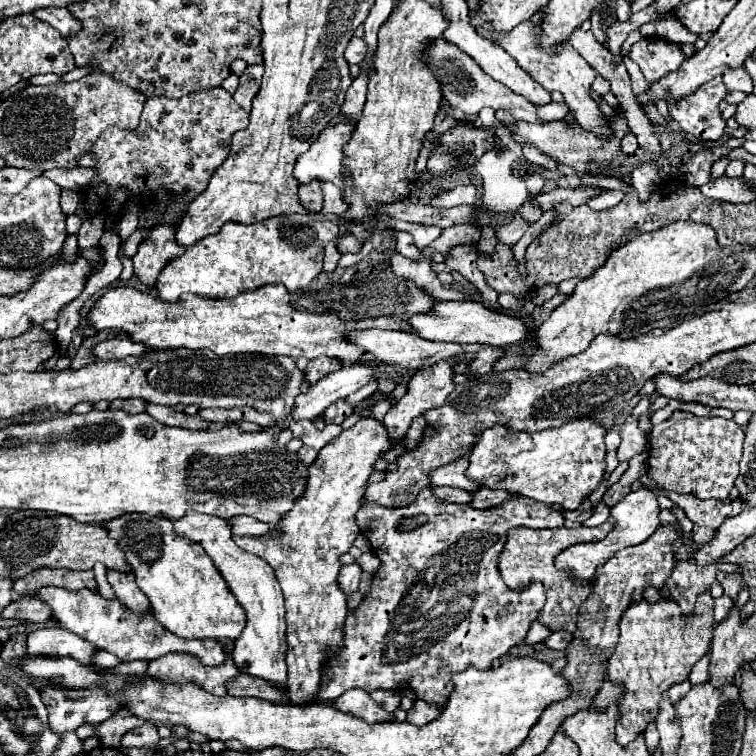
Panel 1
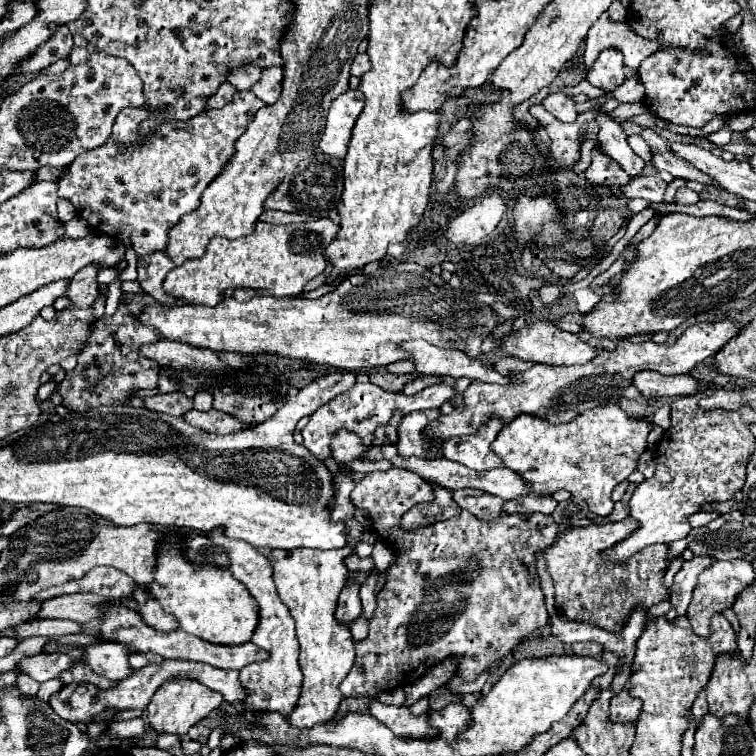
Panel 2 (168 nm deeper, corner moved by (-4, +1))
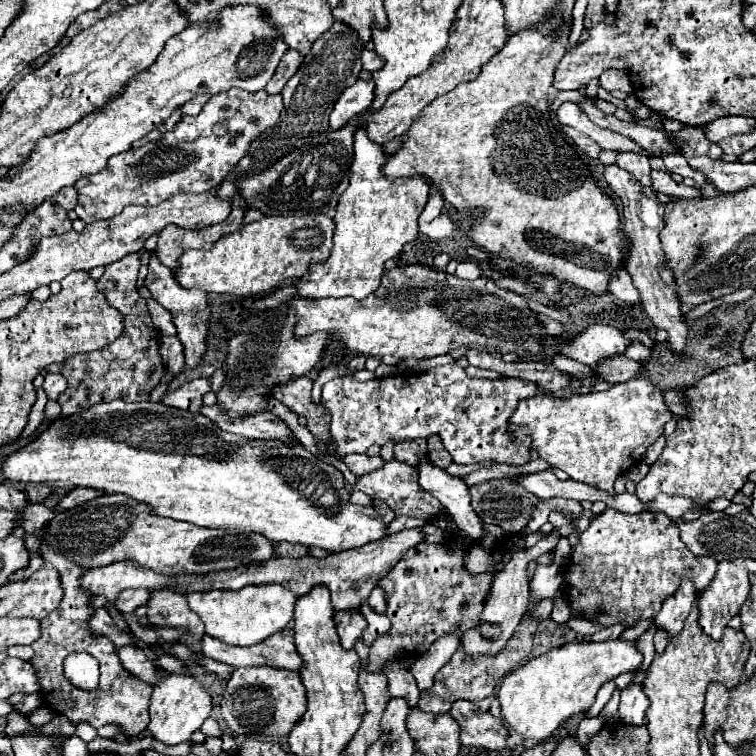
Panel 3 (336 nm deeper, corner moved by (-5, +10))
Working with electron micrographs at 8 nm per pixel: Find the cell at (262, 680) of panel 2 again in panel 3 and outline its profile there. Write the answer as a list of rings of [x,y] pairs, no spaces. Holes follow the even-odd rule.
[[[247,667],[235,669],[225,687],[221,715],[233,735],[275,735],[283,737],[301,721],[307,711],[307,697],[299,673],[285,669]]]

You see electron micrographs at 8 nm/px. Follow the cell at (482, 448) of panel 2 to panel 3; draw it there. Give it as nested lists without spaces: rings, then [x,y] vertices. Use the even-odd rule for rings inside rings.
[[[459,365],[435,367],[435,369],[429,369],[429,371],[421,373],[421,375],[417,375],[417,373],[407,375],[407,377],[403,377],[403,375],[389,375],[389,377],[383,377],[383,379],[371,379],[371,381],[365,381],[365,383],[355,381],[353,377],[337,377],[337,379],[325,383],[325,387],[323,387],[323,405],[325,405],[325,409],[327,409],[329,415],[331,415],[331,435],[333,435],[333,441],[331,441],[329,445],[337,451],[339,457],[345,457],[345,455],[349,455],[349,453],[365,453],[365,451],[367,451],[371,445],[375,445],[375,443],[377,443],[377,445],[385,445],[387,441],[401,443],[401,441],[407,441],[407,439],[429,439],[431,435],[439,435],[443,447],[449,451],[449,455],[453,457],[455,463],[479,465],[479,463],[483,463],[483,461],[495,461],[495,463],[505,463],[505,465],[517,465],[517,467],[521,467],[521,465],[525,465],[525,463],[529,461],[529,457],[531,457],[531,429],[525,427],[525,429],[517,429],[515,433],[509,433],[509,419],[511,419],[511,415],[515,413],[519,401],[525,399],[525,397],[533,397],[535,393],[539,393],[539,389],[537,389],[537,385],[531,383],[531,381],[523,381],[523,379],[497,379],[497,381],[493,381],[493,379],[473,379],[473,377],[469,377],[469,375],[465,373],[465,369],[459,367]]]

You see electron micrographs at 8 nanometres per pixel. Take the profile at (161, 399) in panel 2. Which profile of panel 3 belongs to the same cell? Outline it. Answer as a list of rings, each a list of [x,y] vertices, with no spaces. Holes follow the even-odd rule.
[[[199,377],[199,379],[193,379],[189,383],[181,385],[175,391],[169,391],[163,397],[163,403],[169,405],[169,407],[177,407],[177,409],[185,409],[185,411],[197,413],[201,409],[203,395],[209,393],[209,391],[211,391],[209,377]]]

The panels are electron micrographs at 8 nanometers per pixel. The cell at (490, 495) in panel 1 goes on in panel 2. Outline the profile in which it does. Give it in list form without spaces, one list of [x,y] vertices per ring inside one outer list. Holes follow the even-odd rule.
[[[528,494],[528,496],[514,498],[514,500],[506,500],[506,502],[504,502],[504,510],[506,510],[506,512],[522,512],[522,514],[532,514],[532,512],[552,514],[552,510],[556,508],[556,504],[558,504],[558,502],[556,502],[554,498]]]

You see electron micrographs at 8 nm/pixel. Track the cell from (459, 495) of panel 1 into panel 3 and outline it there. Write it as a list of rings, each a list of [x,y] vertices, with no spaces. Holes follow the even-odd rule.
[[[499,479],[499,481],[485,481],[469,489],[471,495],[471,505],[479,519],[487,525],[499,525],[507,533],[519,533],[525,529],[525,525],[531,521],[531,513],[535,505],[539,503],[539,497],[523,489],[517,481],[509,479]]]

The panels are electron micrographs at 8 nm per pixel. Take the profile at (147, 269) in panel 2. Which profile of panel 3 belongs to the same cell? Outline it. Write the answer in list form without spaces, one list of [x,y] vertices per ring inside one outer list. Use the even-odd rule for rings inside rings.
[[[151,253],[151,263],[149,263],[149,273],[145,277],[145,287],[151,291],[153,299],[159,305],[163,305],[167,311],[171,311],[173,323],[177,327],[177,339],[183,343],[183,355],[185,355],[183,371],[193,371],[195,367],[199,367],[203,363],[203,355],[207,351],[207,331],[209,331],[209,317],[211,317],[207,293],[205,291],[189,291],[189,289],[179,287],[173,273],[157,261],[155,253]]]

